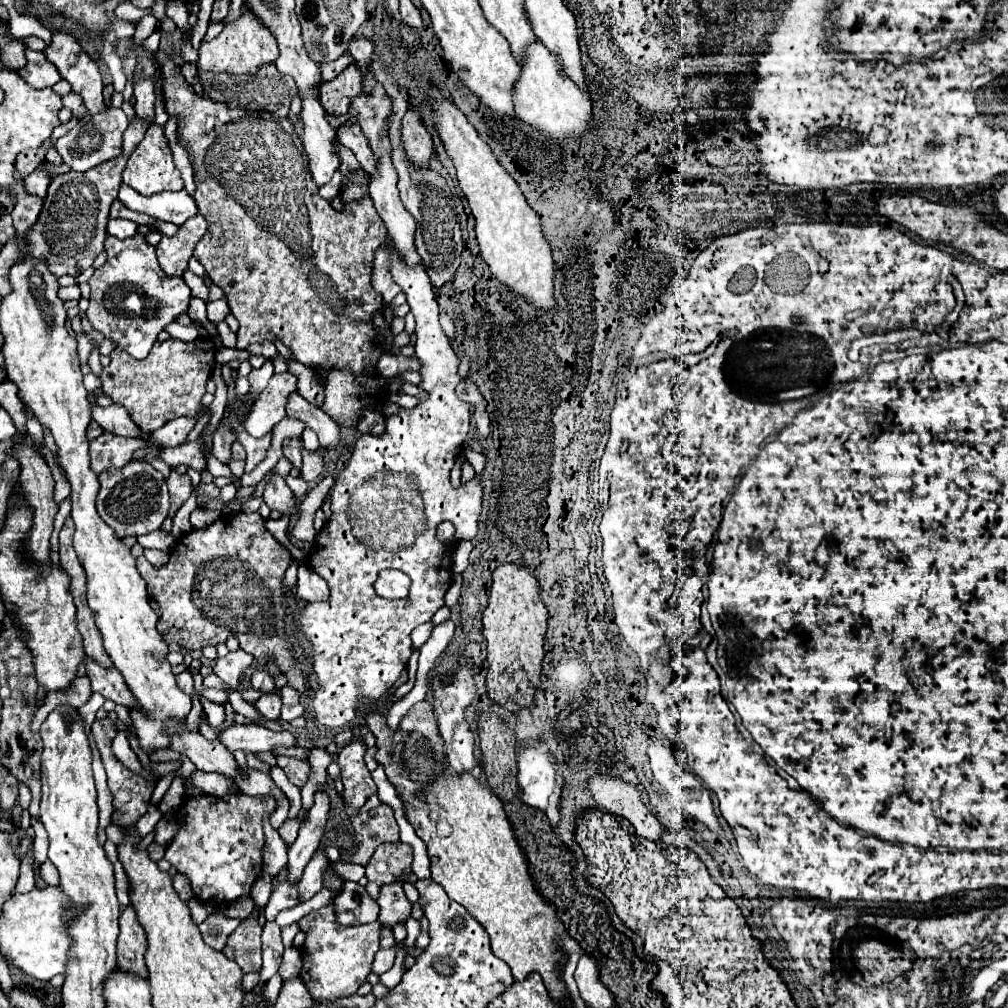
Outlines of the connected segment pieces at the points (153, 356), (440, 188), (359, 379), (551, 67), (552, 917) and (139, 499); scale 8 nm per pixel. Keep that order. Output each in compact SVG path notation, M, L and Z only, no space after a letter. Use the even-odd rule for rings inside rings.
M199 337L191 343L179 339L157 341L149 351L149 357L141 361L133 359L121 349L115 349L109 355L111 363L103 367L99 377L103 383L103 393L115 403L123 405L141 431L155 431L171 419L197 417L201 397L205 395L205 383L217 365L215 353L217 347L211 337Z
M373 61L373 73L377 77L377 81L385 87L385 91L389 91L391 99L393 99L393 113L389 117L391 129L389 129L389 139L393 145L393 167L397 169L399 175L399 191L401 191L401 201L405 205L405 209L415 217L417 221L417 229L415 229L415 249L423 259L423 265L427 267L427 275L431 277L431 285L435 289L441 289L445 283L453 281L455 269L459 267L459 257L461 251L465 249L463 245L463 235L461 235L461 227L459 227L459 207L461 201L459 197L453 193L453 189L447 185L447 181L437 175L435 171L427 169L415 169L407 159L405 159L405 151L401 147L401 119L407 111L407 101L403 99L395 79L385 73L385 69L379 65L379 61Z
M163 51L157 53L157 61L161 63L161 71L165 75L165 109L169 115L175 115L177 117L177 137L179 137L179 143L183 145L183 149L189 153L189 161L193 165L193 179L195 179L195 201L197 201L197 207L199 207L199 213L205 217L205 221L209 223L207 227L207 233L201 237L201 241L197 243L195 251L193 251L193 257L205 267L207 275L213 279L213 283L217 287L221 287L227 295L227 301L229 301L229 307L231 307L231 313L235 315L235 319L239 321L239 333L237 333L237 349L247 349L249 345L253 343L263 343L263 341L275 341L279 339L283 345L287 345L293 353L295 353L295 359L311 369L315 369L319 373L319 379L321 379L321 385L325 387L325 403L321 405L321 409L333 417L337 423L341 425L357 425L359 417L361 417L361 409L367 407L367 405L375 405L379 403L377 397L385 397L387 395L387 389L385 389L385 379L383 377L369 377L365 375L365 365L371 363L375 365L377 359L383 355L383 349L381 349L381 343L383 343L383 337L373 329L373 323L371 323L371 317L375 311L381 309L383 305L383 299L381 295L373 289L371 285L371 273L373 273L373 257L375 257L375 249L381 247L381 243L385 241L387 237L387 229L381 221L381 217L377 217L377 211L373 207L373 201L371 197L363 197L363 199L357 199L357 201L345 201L345 209L339 213L335 211L329 201L325 201L323 197L319 197L319 191L317 191L317 183L313 181L307 165L307 157L305 157L305 151L303 151L303 145L301 145L301 139L299 135L295 133L295 127L289 123L289 119L279 119L271 113L261 113L261 111L241 111L241 109L229 109L227 105L223 103L215 103L207 97L199 97L193 87L185 81L185 77L181 75L181 69L179 65L175 65Z
M535 41L525 49L521 77L513 83L513 105L517 117L553 139L579 139L587 133L587 125L591 121L589 95L581 93L577 85L565 77L557 59L549 53L549 49L545 49L545 45L541 45L541 41Z
M371 711L367 723L377 739L375 761L385 767L389 781L403 801L405 819L427 845L431 879L445 889L449 899L463 905L485 927L493 953L509 965L517 981L537 971L551 997L567 1005L571 997L557 969L559 953L555 953L555 945L561 941L561 933L555 927L559 921L557 911L535 891L535 883L527 871L527 859L515 841L501 801L469 771L463 775L443 771L431 783L413 781L411 767L403 759L409 733L401 727L389 729L387 717L381 711Z
M131 463L125 469L109 469L99 475L101 489L97 495L99 517L113 527L117 537L139 537L157 531L169 511L169 491L165 489L165 477L147 463ZM133 467L133 469L129 469Z

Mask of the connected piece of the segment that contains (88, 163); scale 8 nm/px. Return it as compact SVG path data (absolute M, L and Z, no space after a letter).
M109 107L97 115L85 115L69 133L65 133L63 137L59 137L53 147L57 147L57 153L61 155L63 163L69 165L73 171L89 171L99 163L105 163L113 157L121 155L121 139L123 139L123 131L127 129L129 121L127 115L123 113L123 109L115 109Z

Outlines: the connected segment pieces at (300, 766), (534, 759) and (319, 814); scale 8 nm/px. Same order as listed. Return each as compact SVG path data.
M277 757L277 765L287 773L289 781L295 783L297 787L303 787L307 783L309 773L311 773L309 763L295 759L295 757Z
M525 747L519 755L517 783L521 789L521 801L529 807L545 811L549 807L549 795L555 791L555 767L547 753L535 747Z
M319 791L315 795L315 805L309 809L307 821L299 829L297 841L289 849L289 863L287 863L287 881L297 883L303 875L305 865L313 857L313 853L319 849L321 837L325 833L325 821L329 811L329 797L327 793Z

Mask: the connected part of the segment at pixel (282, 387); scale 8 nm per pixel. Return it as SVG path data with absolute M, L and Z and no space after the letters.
M289 371L281 375L275 373L245 417L245 431L257 439L269 433L285 417L285 401L293 391L297 391L297 377Z

